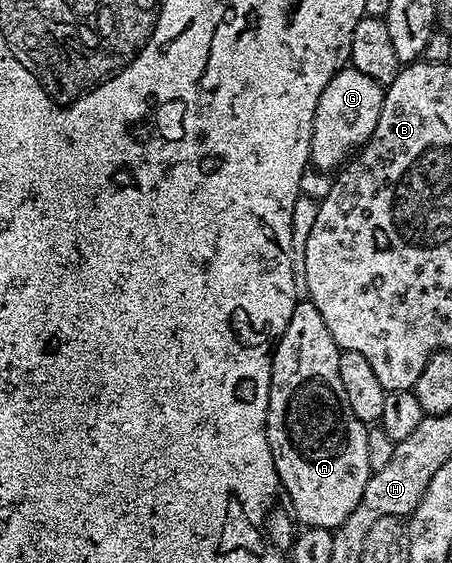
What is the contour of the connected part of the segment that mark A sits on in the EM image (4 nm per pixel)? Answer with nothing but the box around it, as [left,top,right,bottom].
[267,298,372,529]

